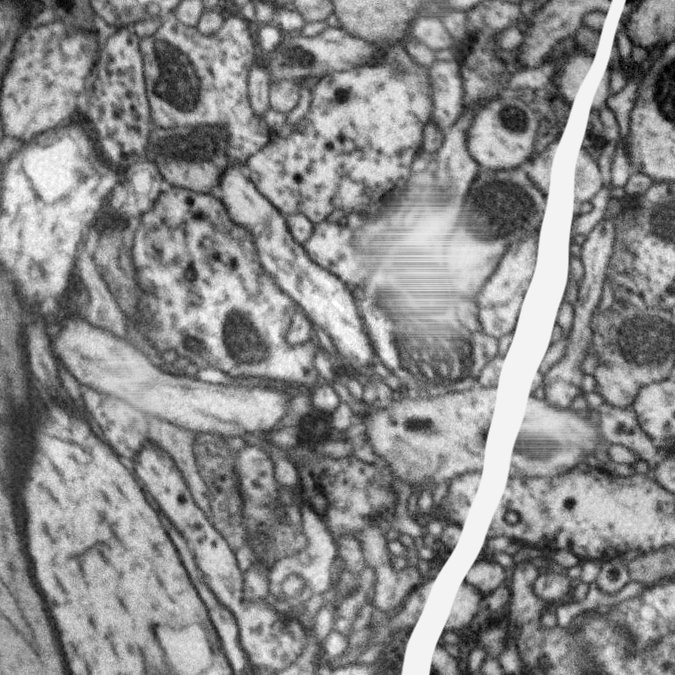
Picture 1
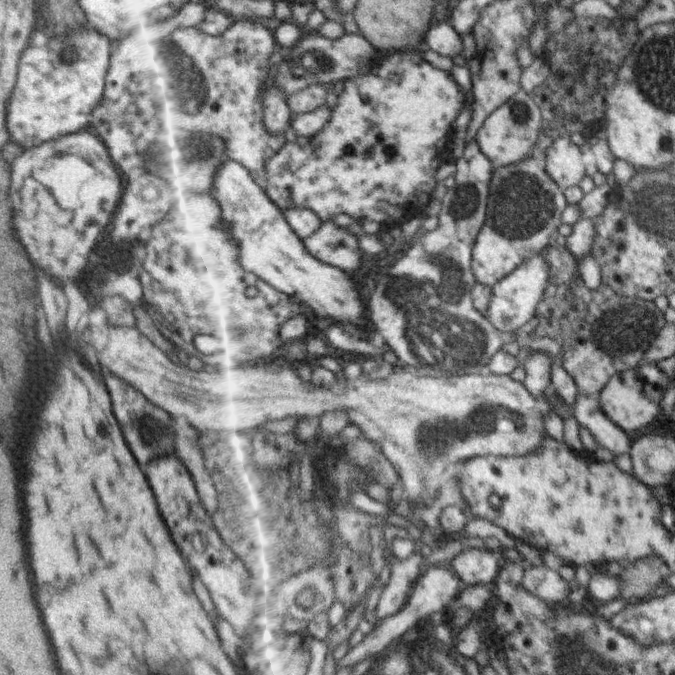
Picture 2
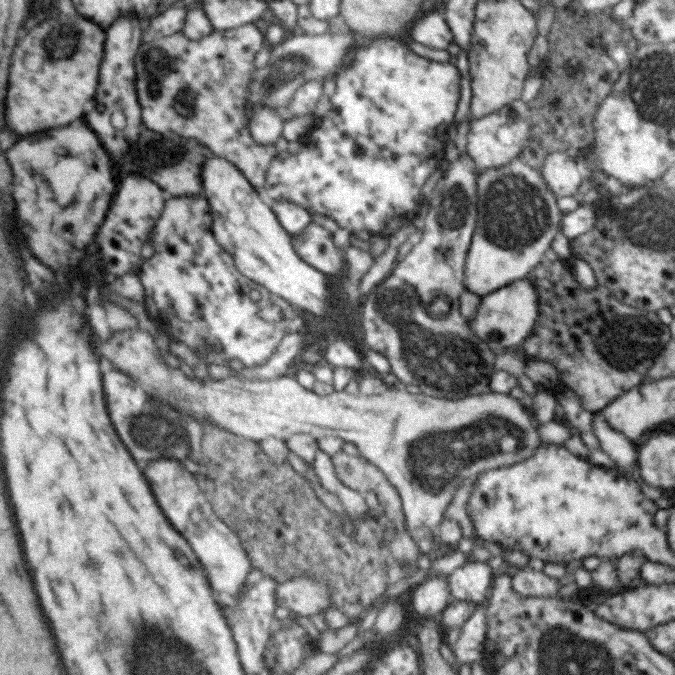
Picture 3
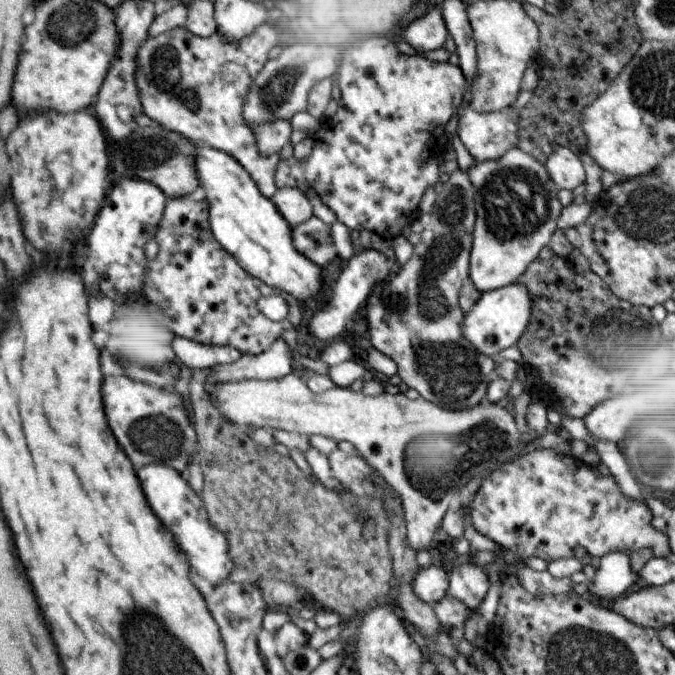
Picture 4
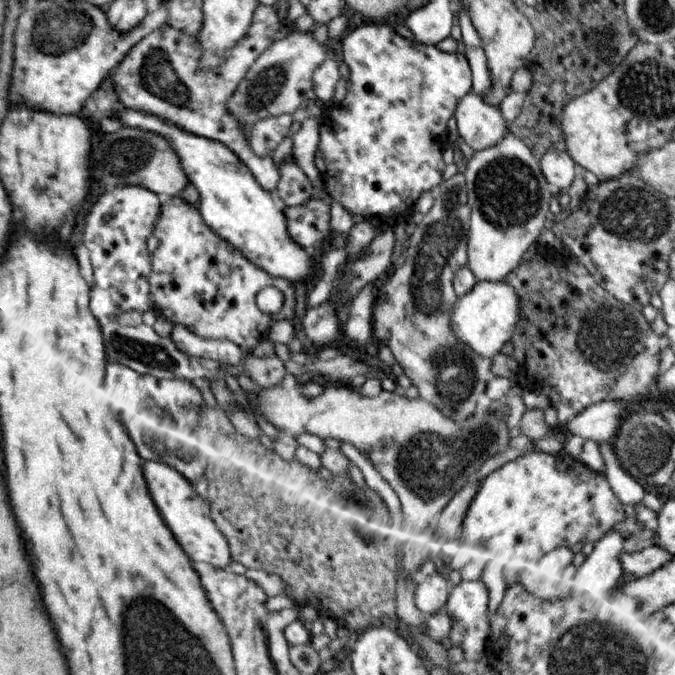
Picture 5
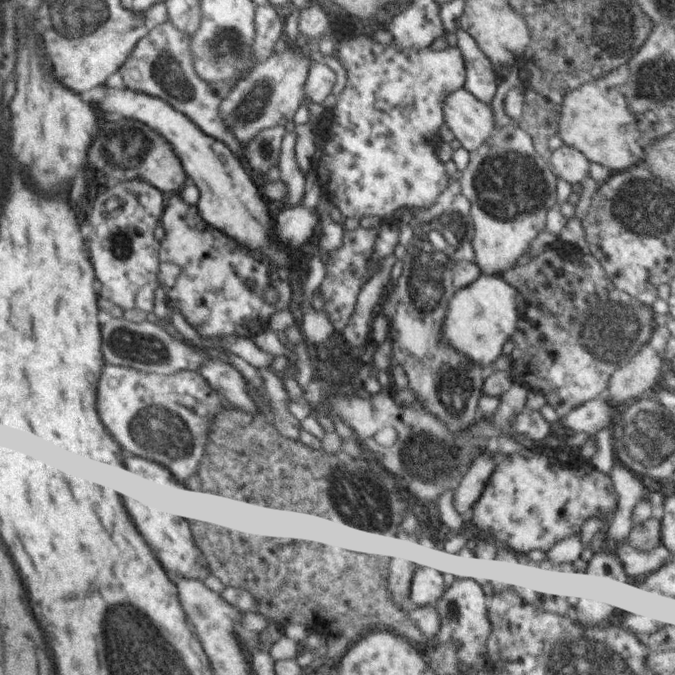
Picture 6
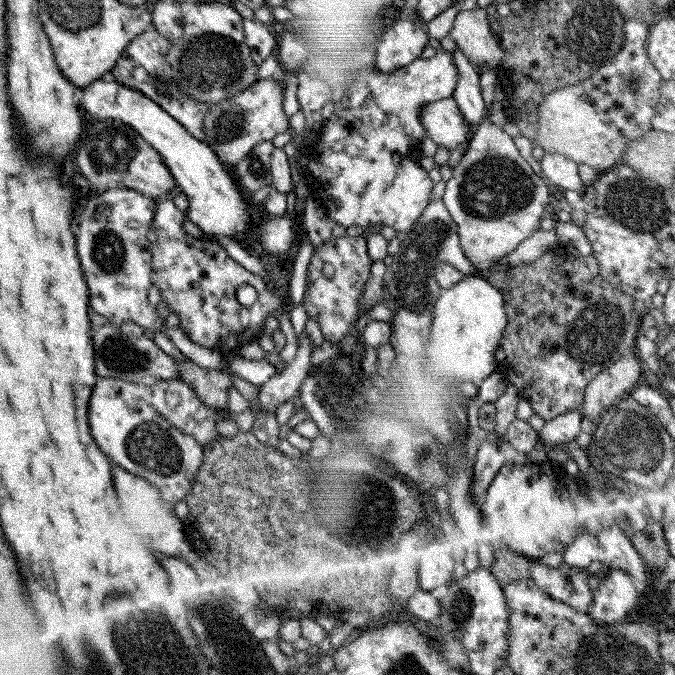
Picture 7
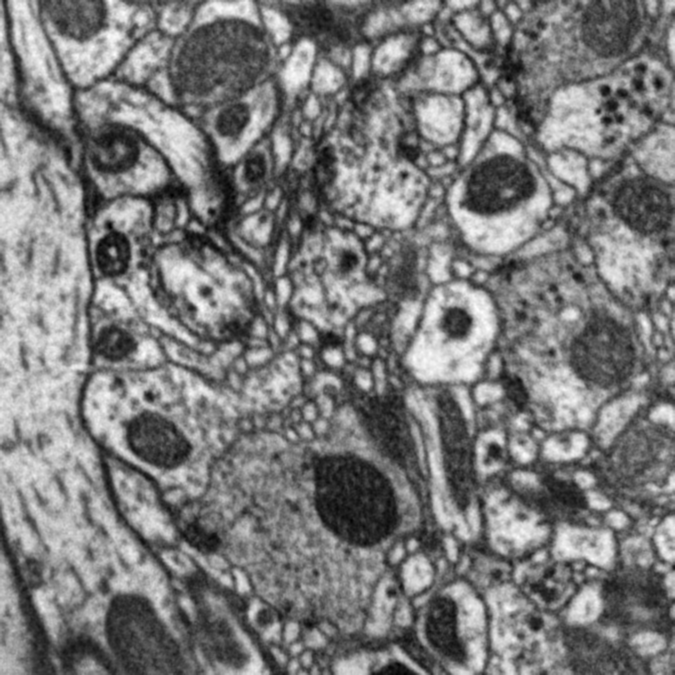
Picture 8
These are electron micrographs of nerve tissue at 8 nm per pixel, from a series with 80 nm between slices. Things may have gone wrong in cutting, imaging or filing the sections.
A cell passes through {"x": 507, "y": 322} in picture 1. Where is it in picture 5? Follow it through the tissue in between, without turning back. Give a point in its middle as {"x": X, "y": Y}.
{"x": 486, "y": 320}

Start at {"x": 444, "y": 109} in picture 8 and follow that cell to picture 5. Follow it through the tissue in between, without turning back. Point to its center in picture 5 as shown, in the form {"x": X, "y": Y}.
{"x": 478, "y": 124}

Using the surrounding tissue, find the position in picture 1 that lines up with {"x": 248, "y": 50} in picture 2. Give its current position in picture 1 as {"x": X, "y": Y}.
{"x": 230, "y": 51}

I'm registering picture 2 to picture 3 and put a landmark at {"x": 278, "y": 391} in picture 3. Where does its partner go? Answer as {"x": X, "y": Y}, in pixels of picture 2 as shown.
{"x": 269, "y": 378}

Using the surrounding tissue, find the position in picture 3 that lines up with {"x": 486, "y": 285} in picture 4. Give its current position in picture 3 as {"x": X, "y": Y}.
{"x": 484, "y": 286}

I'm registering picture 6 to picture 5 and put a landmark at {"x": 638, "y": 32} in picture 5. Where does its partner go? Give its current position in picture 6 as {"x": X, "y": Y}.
{"x": 651, "y": 23}

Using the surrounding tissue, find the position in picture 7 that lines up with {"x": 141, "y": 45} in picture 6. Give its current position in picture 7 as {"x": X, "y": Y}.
{"x": 135, "y": 48}

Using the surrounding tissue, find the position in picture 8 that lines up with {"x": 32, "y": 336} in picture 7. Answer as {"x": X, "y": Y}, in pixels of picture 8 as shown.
{"x": 34, "y": 330}

